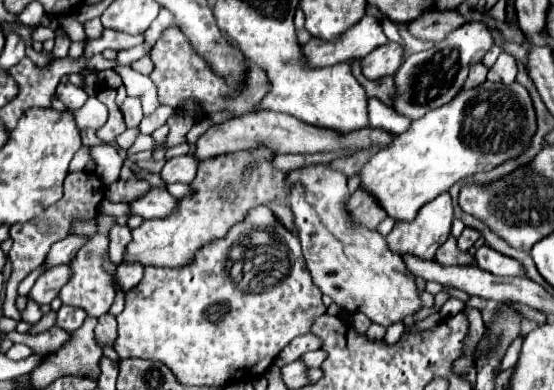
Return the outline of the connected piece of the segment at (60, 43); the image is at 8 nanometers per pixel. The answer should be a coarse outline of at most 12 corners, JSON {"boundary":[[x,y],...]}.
{"boundary":[[58,30],[54,58],[64,58],[70,48],[68,36]]}

